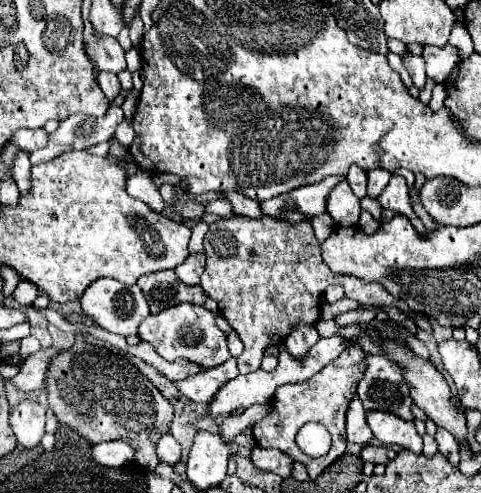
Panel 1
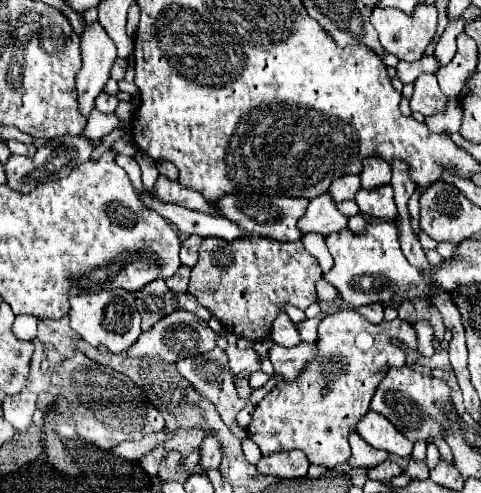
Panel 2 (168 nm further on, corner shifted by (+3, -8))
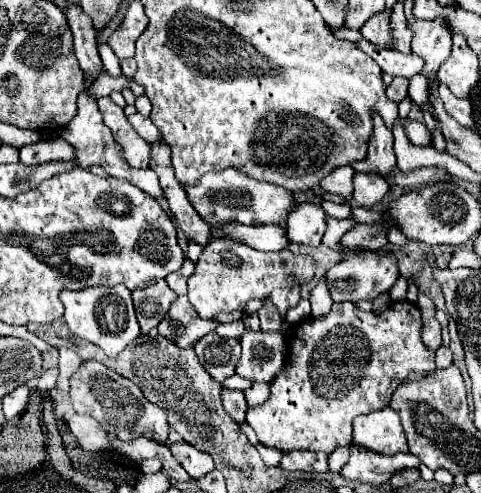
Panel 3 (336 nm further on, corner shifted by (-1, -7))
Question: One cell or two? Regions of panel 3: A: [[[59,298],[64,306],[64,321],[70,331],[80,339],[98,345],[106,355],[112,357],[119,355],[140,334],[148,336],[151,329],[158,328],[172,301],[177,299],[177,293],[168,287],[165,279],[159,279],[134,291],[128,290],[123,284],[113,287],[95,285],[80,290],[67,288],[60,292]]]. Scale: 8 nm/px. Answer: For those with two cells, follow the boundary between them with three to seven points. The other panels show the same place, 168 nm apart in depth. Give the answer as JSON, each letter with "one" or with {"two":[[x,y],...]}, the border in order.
{"A":{"two":[[131,291],[130,296],[135,319],[141,333]]}}

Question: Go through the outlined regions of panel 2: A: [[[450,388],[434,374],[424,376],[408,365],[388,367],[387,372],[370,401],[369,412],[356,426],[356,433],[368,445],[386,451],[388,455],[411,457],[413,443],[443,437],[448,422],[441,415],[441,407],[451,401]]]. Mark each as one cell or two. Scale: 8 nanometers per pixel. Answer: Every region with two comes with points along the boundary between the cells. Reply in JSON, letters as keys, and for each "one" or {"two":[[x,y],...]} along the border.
{"A":{"two":[[369,411],[372,410],[383,415],[413,442]]}}

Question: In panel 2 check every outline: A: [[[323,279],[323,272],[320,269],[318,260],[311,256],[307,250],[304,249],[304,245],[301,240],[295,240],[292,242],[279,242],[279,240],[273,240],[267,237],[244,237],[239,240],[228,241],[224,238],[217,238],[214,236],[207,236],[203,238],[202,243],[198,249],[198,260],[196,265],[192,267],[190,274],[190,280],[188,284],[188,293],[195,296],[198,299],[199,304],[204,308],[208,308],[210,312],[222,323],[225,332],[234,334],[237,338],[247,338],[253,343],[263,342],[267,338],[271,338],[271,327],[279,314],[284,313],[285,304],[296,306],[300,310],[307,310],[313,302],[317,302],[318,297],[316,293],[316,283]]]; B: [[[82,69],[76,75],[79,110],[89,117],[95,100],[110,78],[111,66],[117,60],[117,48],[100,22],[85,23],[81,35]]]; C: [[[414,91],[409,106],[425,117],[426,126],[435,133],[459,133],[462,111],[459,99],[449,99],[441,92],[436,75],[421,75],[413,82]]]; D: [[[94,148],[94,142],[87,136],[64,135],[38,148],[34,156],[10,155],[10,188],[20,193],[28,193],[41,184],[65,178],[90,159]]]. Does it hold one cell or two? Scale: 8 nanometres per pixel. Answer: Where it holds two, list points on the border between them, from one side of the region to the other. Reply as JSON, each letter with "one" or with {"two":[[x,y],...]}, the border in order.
{"A":"one","B":"one","C":{"two":[[449,99],[442,110],[425,117]]},"D":"one"}

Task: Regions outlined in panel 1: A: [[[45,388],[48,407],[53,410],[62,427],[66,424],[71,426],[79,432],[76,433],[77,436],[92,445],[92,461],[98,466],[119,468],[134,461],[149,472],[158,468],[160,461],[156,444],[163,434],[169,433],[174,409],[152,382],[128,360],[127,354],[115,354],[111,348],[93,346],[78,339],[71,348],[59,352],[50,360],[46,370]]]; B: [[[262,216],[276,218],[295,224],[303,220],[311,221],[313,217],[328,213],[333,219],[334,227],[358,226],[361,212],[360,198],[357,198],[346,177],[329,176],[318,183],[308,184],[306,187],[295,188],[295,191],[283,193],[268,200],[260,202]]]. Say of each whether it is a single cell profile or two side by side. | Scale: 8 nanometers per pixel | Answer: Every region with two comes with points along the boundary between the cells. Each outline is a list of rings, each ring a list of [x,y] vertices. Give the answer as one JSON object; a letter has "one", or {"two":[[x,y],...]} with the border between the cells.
{"A":{"two":[[92,445],[101,441],[120,438],[130,443],[135,449],[134,460]]},"B":{"two":[[345,180],[341,180],[326,195],[326,212]]}}

